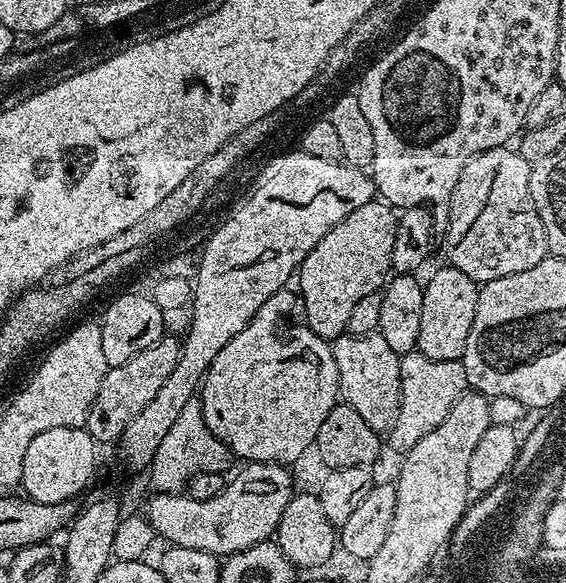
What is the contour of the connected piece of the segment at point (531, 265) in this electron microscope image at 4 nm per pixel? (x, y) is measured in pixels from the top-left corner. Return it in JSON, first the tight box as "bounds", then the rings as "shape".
{"bounds":[450,154,550,286],"shape":[[[521,154],[516,164],[510,164],[506,170],[498,170],[492,178],[494,190],[486,192],[486,212],[482,218],[474,216],[480,220],[480,224],[474,230],[450,228],[451,238],[456,239],[456,245],[452,248],[451,267],[466,274],[466,278],[470,278],[478,286],[504,286],[509,282],[531,277],[532,270],[540,267],[543,269],[544,259],[549,259],[550,249],[546,230],[542,226],[534,192],[532,196],[532,175],[526,156]]]}

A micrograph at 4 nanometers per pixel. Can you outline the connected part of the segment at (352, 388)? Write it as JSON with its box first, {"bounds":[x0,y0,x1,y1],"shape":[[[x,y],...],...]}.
{"bounds":[334,338,401,434],"shape":[[[344,338],[335,345],[334,351],[340,374],[340,394],[343,403],[358,413],[375,432],[384,434],[396,428],[401,415],[400,393],[401,357],[379,338],[373,340],[348,340]]]}

